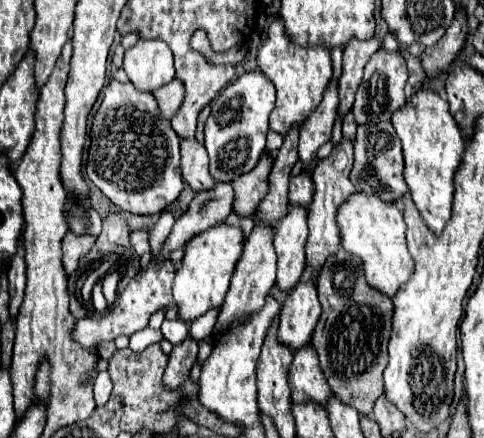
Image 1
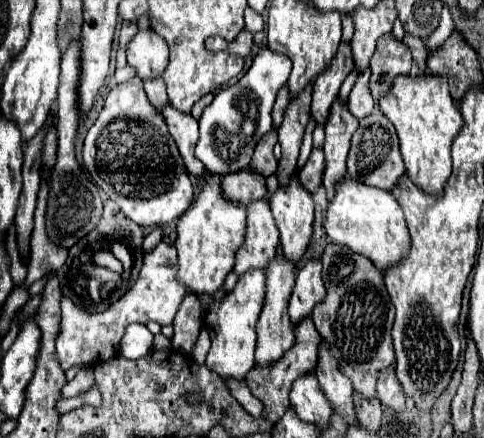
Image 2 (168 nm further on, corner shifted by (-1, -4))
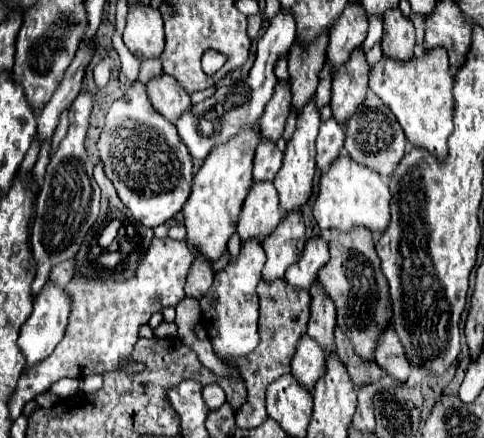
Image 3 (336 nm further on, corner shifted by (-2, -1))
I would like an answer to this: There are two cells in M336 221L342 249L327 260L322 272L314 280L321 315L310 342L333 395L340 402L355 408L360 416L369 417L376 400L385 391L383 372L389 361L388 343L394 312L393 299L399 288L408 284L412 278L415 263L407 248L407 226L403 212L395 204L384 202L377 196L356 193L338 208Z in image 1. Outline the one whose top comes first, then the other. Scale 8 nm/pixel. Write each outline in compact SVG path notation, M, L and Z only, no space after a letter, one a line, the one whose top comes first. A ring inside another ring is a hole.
M356 193L338 208L336 221L342 249L360 258L366 283L383 296L394 299L399 288L412 278L415 267L407 248L407 226L403 212L395 204L384 202L377 196Z
M340 249L327 260L315 278L321 305L318 325L310 339L328 387L340 402L371 416L374 404L384 395L383 372L389 361L388 343L393 319L393 299L374 290L364 277L360 258Z

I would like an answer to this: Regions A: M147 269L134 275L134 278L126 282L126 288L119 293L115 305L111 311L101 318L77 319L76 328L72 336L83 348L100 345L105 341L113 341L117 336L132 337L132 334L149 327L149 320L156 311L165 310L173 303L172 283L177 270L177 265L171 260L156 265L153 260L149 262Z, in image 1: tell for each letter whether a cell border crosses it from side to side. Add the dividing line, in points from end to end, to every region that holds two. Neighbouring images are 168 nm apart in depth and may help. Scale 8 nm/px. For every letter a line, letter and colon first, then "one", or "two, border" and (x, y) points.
A: one

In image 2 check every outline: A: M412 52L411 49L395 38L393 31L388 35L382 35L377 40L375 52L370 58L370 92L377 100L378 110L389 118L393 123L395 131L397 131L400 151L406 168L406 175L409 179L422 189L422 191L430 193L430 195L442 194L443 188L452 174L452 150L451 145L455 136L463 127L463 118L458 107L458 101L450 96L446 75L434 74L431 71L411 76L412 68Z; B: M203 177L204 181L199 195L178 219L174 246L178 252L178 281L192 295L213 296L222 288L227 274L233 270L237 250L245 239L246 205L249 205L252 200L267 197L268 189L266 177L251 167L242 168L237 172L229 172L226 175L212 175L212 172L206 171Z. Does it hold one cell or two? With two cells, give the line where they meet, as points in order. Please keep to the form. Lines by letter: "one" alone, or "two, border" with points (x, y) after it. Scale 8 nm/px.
A: two, border (409, 74), (398, 75), (393, 80), (391, 86), (377, 100)
B: two, border (224, 175), (222, 180), (223, 192), (231, 199), (245, 205)

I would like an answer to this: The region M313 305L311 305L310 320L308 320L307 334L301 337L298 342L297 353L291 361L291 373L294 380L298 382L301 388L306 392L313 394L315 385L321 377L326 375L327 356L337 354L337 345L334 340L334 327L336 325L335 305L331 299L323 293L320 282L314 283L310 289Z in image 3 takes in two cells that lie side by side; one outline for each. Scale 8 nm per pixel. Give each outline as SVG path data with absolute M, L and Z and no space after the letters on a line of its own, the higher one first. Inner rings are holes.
M320 282L314 283L310 289L313 305L311 305L310 320L308 320L307 336L315 344L322 347L327 356L337 354L337 345L334 340L334 327L336 325L335 305L323 293Z
M307 335L298 342L297 353L291 361L291 373L294 380L306 392L313 394L315 385L326 375L327 355L322 347L315 344Z

